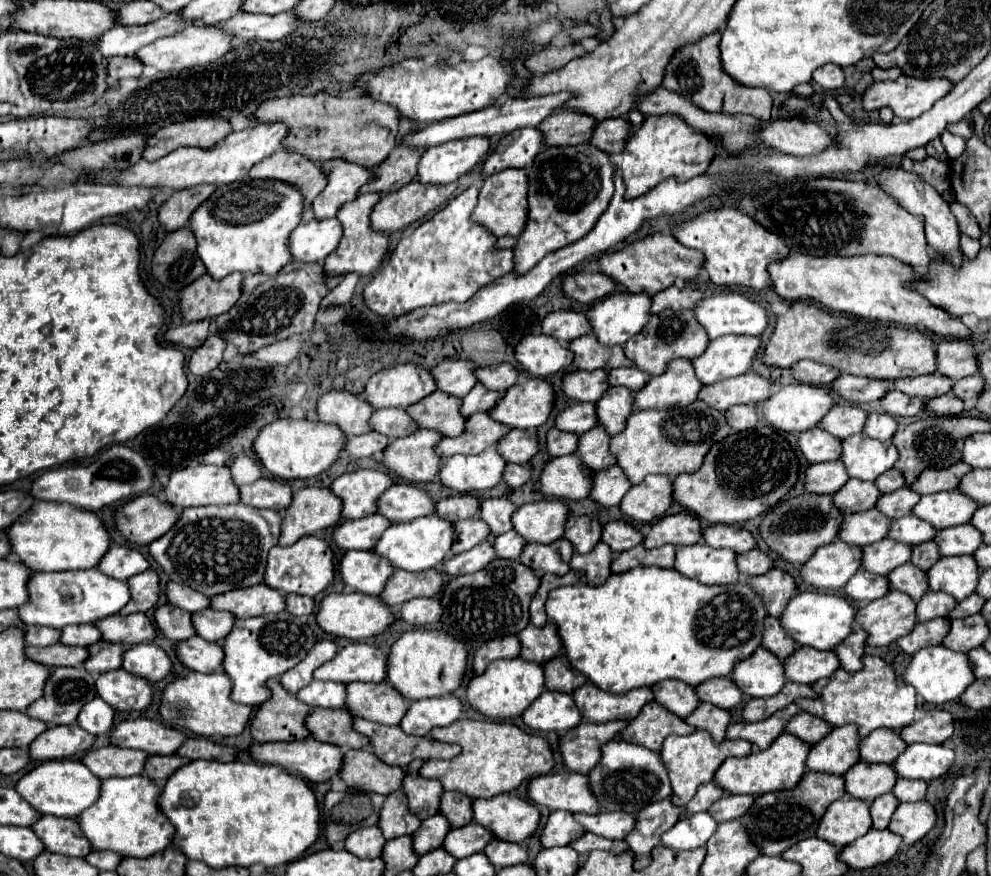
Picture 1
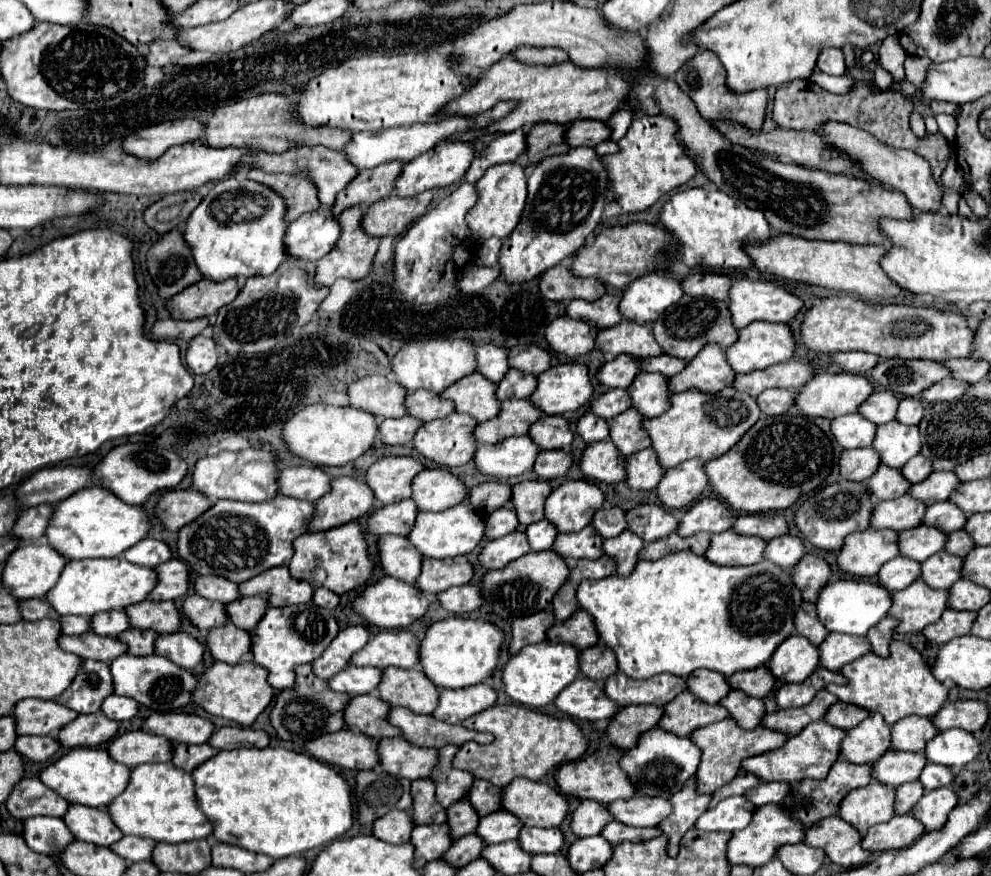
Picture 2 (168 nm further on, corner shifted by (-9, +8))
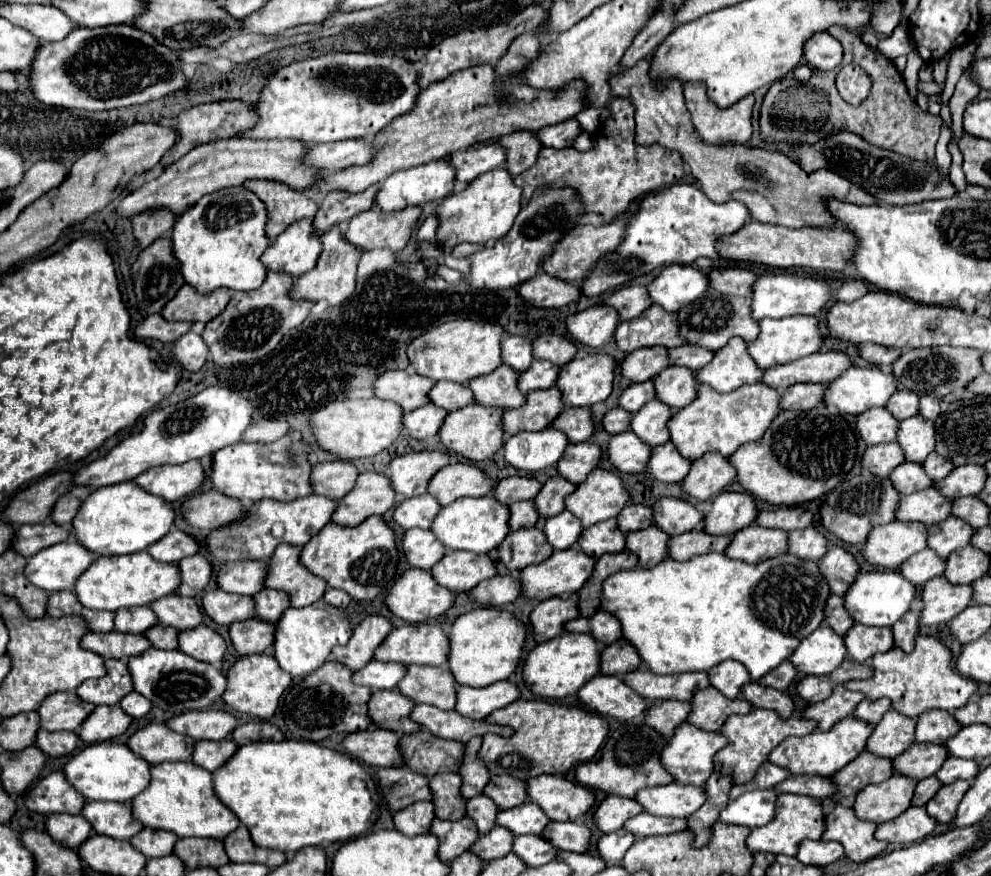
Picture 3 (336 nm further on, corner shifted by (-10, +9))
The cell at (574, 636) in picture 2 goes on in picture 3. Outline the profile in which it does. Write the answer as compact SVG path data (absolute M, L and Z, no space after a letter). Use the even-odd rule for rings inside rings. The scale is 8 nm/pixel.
M600 609L594 617L590 617L590 633L594 633L594 637L598 637L604 645L610 645L622 637L622 627L612 613Z

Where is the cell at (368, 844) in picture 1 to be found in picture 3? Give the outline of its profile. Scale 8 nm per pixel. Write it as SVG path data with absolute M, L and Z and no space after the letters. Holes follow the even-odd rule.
M418 801L398 813L394 813L394 825L408 837L424 835L430 831L434 821L434 803L432 801Z

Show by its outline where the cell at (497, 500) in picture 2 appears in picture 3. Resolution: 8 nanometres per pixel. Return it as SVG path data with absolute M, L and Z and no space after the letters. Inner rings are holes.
M516 475L516 477L506 477L496 485L494 497L498 497L498 501L502 501L504 505L512 505L516 501L534 499L540 489L542 489L542 483L538 479Z

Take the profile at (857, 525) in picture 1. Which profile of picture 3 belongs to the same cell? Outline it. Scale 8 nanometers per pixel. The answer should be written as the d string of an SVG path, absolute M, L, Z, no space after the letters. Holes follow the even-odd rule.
M936 487L904 495L898 505L898 521L920 521L926 525L940 523L952 513L952 499L944 497Z

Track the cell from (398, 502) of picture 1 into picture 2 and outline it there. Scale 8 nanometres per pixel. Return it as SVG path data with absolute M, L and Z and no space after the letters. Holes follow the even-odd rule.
M427 468L413 478L413 502L419 510L441 512L467 498L467 488L445 468Z

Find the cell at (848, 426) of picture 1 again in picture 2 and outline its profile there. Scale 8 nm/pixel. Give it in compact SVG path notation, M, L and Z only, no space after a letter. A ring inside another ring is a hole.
M887 390L881 392L873 392L865 402L859 404L857 414L861 414L865 420L875 422L875 424L885 424L895 420L895 412L897 412L897 396L889 394Z

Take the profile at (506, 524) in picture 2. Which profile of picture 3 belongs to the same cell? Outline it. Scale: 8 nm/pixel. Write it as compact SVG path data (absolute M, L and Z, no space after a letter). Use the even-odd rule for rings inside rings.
M518 501L518 503L510 505L510 511L512 511L512 515L510 515L510 529L512 531L524 529L524 527L534 527L540 519L534 501Z

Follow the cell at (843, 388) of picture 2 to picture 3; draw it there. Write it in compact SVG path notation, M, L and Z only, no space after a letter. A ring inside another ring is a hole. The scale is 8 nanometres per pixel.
M854 367L832 381L826 389L824 405L834 405L840 413L860 415L872 407L884 407L896 393L896 377L878 367Z

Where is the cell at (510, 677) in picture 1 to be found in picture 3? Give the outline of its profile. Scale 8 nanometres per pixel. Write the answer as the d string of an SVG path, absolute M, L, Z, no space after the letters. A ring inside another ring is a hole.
M562 633L556 639L534 647L524 663L524 681L528 689L544 699L564 699L600 673L602 645L590 633Z

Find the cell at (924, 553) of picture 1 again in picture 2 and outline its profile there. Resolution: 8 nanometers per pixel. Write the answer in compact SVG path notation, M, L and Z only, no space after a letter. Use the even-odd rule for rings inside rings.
M957 530L957 532L947 534L947 542L945 542L945 548L943 550L947 554L955 554L955 556L961 556L963 558L971 548L975 548L975 546L973 546L969 534L965 534L963 530Z

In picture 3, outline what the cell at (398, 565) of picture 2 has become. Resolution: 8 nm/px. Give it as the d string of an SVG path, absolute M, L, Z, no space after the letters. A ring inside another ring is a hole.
M410 529L402 541L408 563L418 569L432 569L446 553L446 547L430 529Z

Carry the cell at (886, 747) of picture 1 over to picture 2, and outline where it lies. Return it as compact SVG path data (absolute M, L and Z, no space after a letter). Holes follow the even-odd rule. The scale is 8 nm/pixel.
M909 716L891 726L891 748L905 752L921 752L921 746L937 734L931 718Z

